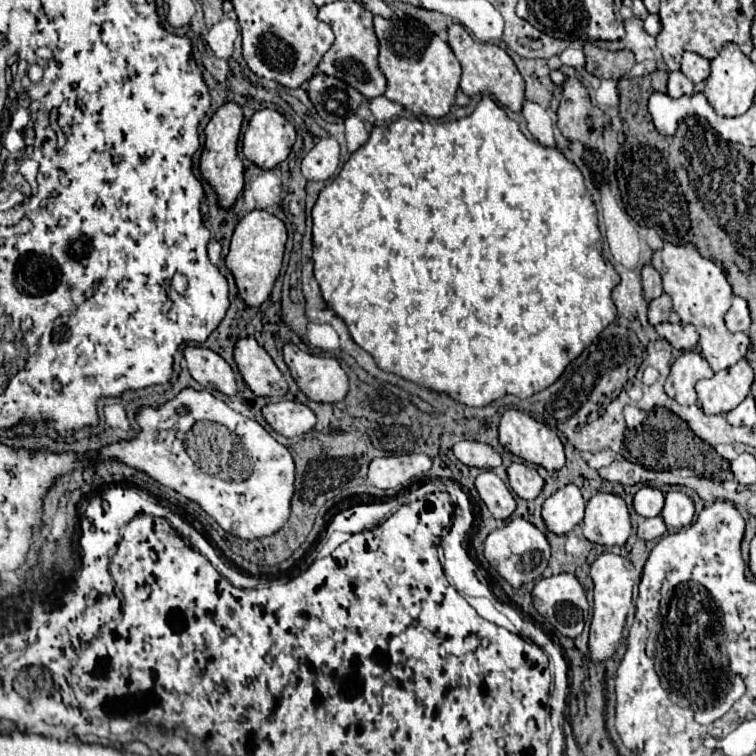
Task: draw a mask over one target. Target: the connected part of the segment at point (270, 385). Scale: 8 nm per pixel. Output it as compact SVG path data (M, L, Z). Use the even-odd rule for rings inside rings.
M239 338L233 348L233 358L245 386L249 386L253 394L275 400L287 392L283 374L255 338Z

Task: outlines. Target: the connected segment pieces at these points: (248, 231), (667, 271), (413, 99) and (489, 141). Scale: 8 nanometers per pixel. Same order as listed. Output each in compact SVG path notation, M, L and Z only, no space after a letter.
M253 210L239 220L231 238L229 254L225 256L225 266L235 276L239 296L245 300L247 306L261 306L269 298L271 288L281 270L285 242L287 242L285 224L265 210Z
M667 240L659 250L653 250L651 266L659 272L663 290L671 296L673 310L679 314L681 322L693 324L697 328L701 336L701 354L709 362L711 370L719 372L739 362L745 356L751 340L745 332L729 332L723 322L723 316L733 300L733 292L723 270L713 260L703 258L695 244L671 244Z
M375 16L375 34L379 38L379 68L387 78L385 96L391 102L401 104L415 116L425 114L429 118L443 118L455 104L455 92L461 80L461 64L455 58L447 42L433 34L423 22L415 18L385 20Z
M483 98L479 102L479 106L475 108L475 112L467 118L461 118L461 120L451 120L451 122L439 122L439 120L429 120L425 124L421 124L419 120L407 120L407 118L397 118L393 120L391 124L385 124L385 126L375 126L371 130L371 136L369 140L357 150L351 154L351 158L345 162L345 166L341 168L339 176L321 190L313 210L311 210L311 218L313 218L313 262L315 262L315 280L321 288L321 296L325 300L325 304L347 324L349 328L349 334L351 338L365 350L373 356L375 364L385 370L385 372L393 372L405 380L411 380L415 382L417 386L423 386L427 390L433 390L433 392L441 392L441 394L447 394L451 396L453 400L461 402L461 404L467 404L467 406L487 406L491 402L495 402L497 398L505 396L505 394L513 394L517 398L529 398L533 396L535 392L551 386L561 374L563 370L567 368L569 362L573 362L601 332L603 328L607 328L613 320L615 320L615 304L611 300L611 290L619 284L619 274L615 272L615 268L611 266L611 262L607 260L607 256L603 254L603 248L601 248L601 232L599 232L599 226L597 226L597 210L595 210L595 204L591 200L591 196L587 194L587 188L585 188L585 182L583 182L583 174L579 172L579 168L569 162L557 148L545 148L541 146L539 142L533 142L533 140L527 140L523 136L523 132L519 130L519 124L515 120L511 120L505 110L501 106L497 106L491 98Z

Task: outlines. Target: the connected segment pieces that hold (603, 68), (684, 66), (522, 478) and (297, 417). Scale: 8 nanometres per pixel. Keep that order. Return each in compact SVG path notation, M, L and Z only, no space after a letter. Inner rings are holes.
M585 44L585 58L587 58L587 72L601 80L603 78L619 80L635 66L635 58L631 50L607 52L593 44Z
M685 52L685 54L683 54L683 62L681 62L681 72L683 72L689 80L693 80L695 84L697 84L697 82L703 82L703 80L709 76L709 72L711 72L709 60L703 58L703 56L699 56L699 54Z
M513 462L507 468L507 476L509 476L509 486L511 490L525 500L533 500L539 496L539 492L543 490L543 478L537 474L537 470L531 464L523 464L523 462Z
M291 400L267 404L267 406L263 406L261 414L275 432L279 432L287 438L301 436L301 434L313 430L313 426L317 422L317 418L309 406L305 406L301 402L291 402Z

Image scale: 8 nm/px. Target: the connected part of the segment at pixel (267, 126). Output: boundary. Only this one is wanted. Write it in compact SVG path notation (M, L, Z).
M259 110L243 134L243 156L259 168L281 164L295 142L295 128L277 110Z

